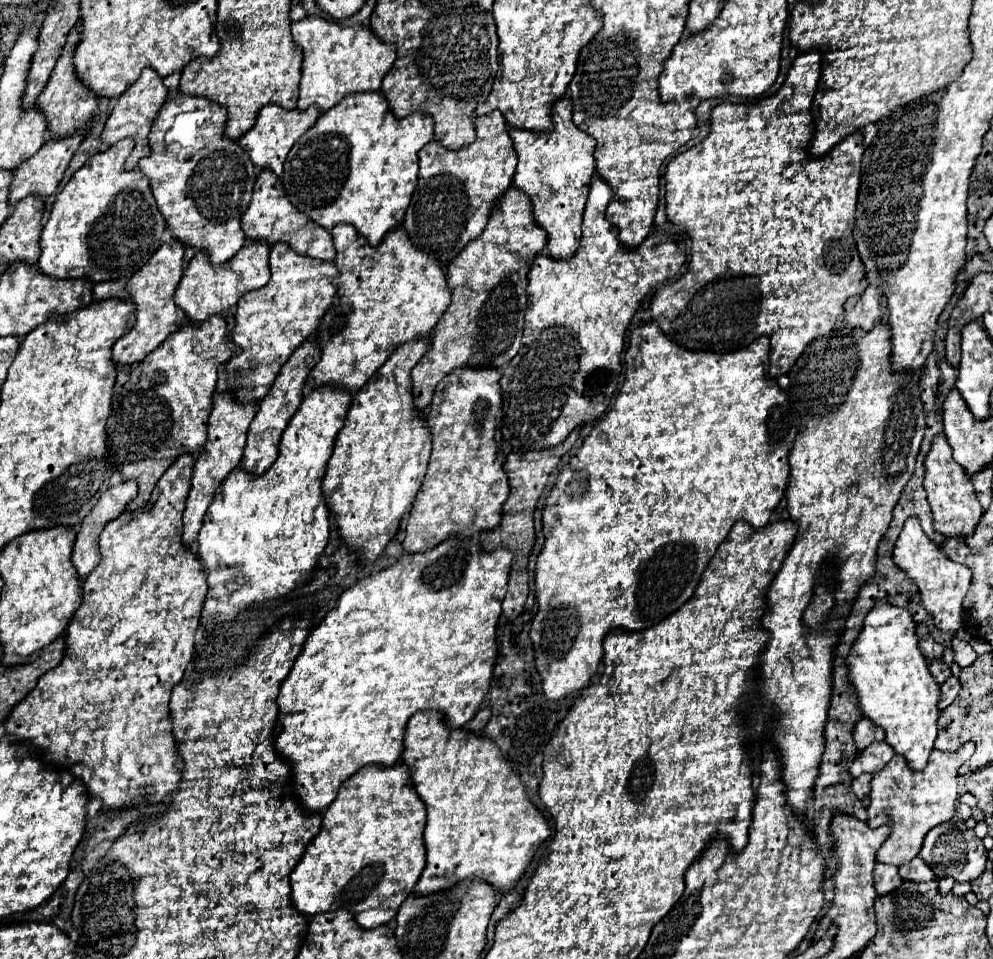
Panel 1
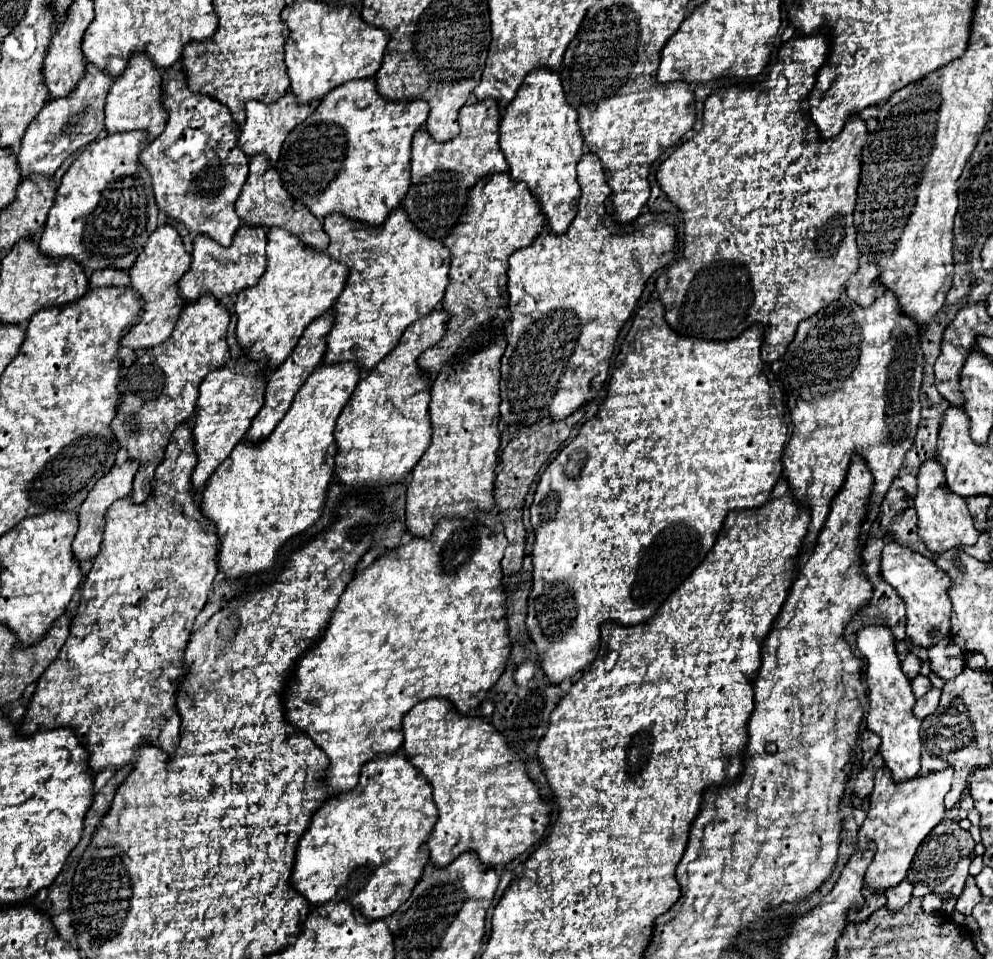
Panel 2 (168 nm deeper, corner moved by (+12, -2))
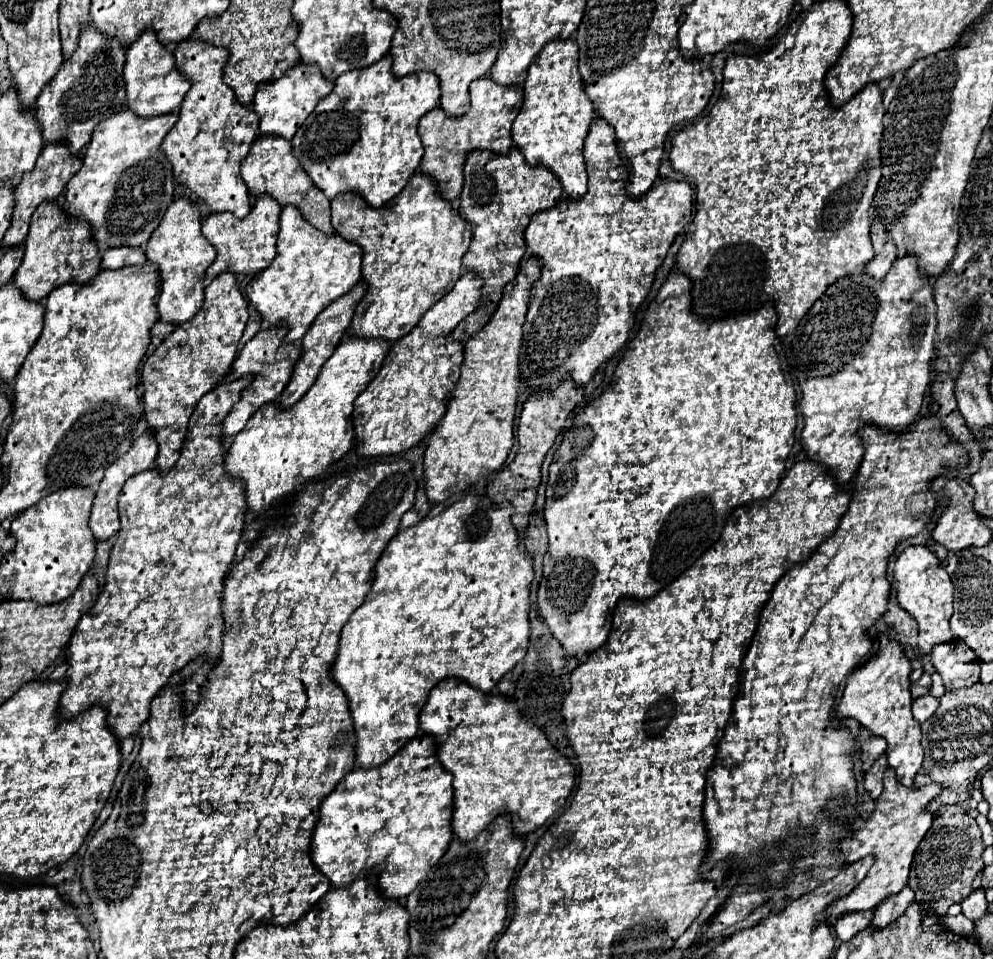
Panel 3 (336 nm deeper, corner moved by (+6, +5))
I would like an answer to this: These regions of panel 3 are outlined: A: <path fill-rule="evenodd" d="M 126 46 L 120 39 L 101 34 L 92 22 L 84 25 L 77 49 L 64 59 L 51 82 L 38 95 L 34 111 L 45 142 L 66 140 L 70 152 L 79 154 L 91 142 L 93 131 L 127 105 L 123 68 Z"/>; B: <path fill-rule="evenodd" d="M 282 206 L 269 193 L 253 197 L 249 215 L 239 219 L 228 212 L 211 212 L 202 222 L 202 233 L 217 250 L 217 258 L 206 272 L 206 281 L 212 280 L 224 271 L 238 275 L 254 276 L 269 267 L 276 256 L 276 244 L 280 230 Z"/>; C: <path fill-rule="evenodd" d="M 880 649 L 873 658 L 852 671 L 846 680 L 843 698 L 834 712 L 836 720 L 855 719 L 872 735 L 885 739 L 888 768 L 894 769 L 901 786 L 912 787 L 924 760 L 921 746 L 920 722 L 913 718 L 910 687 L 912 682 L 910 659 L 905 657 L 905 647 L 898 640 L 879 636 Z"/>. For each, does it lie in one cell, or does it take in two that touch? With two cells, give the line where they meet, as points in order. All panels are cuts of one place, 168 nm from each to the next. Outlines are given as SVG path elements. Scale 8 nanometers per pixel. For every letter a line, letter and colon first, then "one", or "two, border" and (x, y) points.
A: one
B: one
C: one

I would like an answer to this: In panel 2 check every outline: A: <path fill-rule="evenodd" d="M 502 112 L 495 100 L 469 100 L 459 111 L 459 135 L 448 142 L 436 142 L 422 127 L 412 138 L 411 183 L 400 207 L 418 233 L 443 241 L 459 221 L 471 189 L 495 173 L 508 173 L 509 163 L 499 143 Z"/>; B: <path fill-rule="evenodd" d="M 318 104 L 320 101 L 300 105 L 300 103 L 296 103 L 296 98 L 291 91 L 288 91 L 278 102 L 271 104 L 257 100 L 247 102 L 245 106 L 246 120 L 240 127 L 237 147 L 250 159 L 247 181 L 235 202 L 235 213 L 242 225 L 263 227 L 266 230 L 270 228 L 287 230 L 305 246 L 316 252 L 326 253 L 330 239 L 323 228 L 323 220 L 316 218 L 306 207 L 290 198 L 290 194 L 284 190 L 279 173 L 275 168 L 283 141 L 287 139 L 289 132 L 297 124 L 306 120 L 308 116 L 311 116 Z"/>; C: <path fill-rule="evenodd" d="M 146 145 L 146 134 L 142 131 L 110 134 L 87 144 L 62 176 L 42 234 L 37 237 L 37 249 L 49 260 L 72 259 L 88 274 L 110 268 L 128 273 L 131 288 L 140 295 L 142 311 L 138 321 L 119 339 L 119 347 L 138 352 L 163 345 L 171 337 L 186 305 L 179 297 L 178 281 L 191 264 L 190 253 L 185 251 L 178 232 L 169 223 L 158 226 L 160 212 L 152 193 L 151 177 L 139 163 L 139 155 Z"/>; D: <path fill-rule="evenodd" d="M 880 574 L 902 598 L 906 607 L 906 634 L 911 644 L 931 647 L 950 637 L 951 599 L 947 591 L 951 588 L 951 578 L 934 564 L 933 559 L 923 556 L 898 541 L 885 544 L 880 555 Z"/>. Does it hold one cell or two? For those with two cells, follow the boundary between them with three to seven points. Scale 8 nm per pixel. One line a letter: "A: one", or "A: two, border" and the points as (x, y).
A: one
B: two, border (250, 157), (263, 153), (274, 167)
C: two, border (158, 226), (146, 239), (141, 252), (134, 259), (127, 272)
D: one

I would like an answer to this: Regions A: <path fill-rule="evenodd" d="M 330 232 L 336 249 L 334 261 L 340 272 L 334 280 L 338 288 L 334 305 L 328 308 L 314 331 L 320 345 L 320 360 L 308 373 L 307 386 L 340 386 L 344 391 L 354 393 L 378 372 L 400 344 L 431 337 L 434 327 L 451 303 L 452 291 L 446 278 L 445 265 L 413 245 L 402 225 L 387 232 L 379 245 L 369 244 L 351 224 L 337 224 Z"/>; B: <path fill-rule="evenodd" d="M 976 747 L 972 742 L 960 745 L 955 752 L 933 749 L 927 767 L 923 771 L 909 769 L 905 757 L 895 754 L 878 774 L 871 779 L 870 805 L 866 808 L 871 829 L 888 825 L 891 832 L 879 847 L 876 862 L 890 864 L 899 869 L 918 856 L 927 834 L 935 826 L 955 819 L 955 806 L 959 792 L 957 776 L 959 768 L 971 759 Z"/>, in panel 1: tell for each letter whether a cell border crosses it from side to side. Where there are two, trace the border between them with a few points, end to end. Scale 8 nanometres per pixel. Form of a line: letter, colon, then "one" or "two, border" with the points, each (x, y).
A: one
B: one

